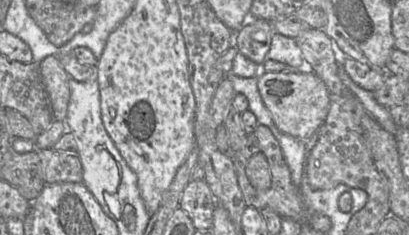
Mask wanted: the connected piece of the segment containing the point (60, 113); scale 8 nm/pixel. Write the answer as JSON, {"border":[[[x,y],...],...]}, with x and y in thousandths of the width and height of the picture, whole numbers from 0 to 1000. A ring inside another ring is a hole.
{"border":[[[134,234],[108,247],[93,285],[122,434],[130,506],[159,519],[171,421],[171,323],[149,281],[144,243]]]}

